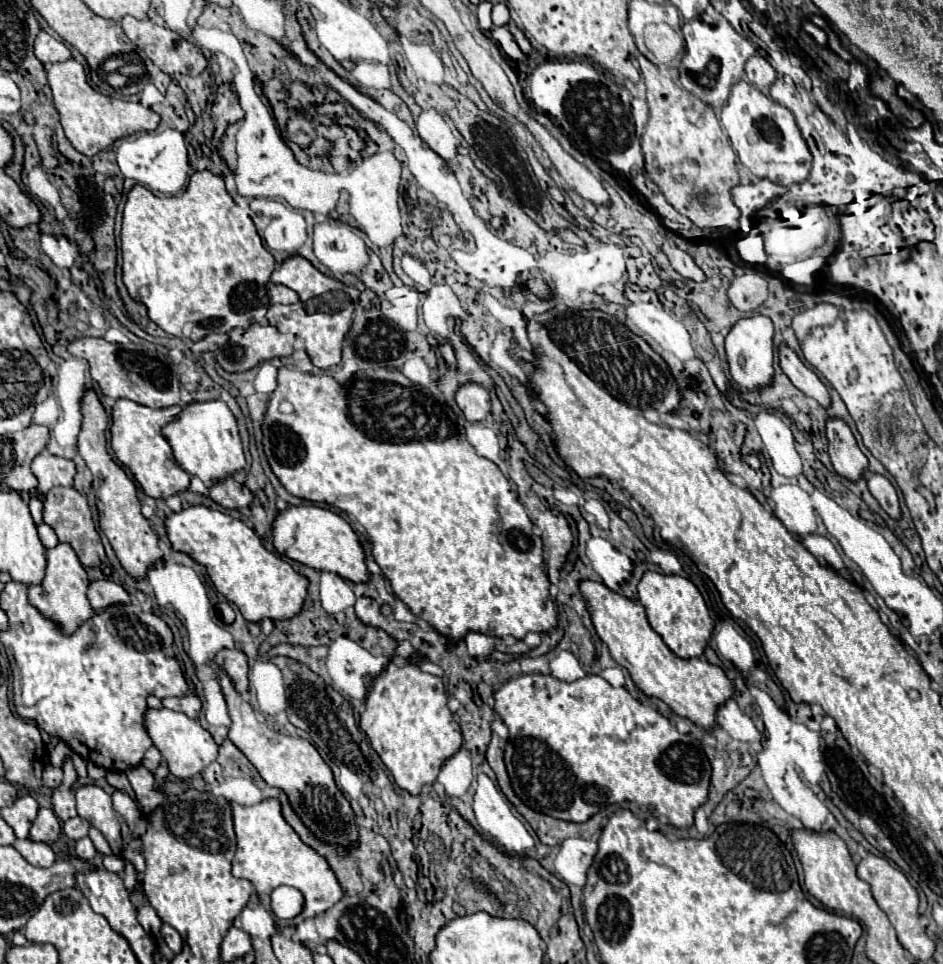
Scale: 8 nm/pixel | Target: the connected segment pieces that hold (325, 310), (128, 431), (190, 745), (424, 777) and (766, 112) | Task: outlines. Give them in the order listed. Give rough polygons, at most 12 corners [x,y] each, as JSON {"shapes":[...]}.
{"shapes":[[[284,260],[270,278],[298,292],[268,322],[304,340],[314,366],[340,362],[358,290]],[[118,398],[112,450],[144,494],[188,490],[162,436],[182,408]],[[146,708],[144,728],[178,778],[218,756],[212,736],[184,712]],[[394,664],[360,716],[412,796],[464,742],[442,680]],[[738,82],[720,116],[742,164],[800,184],[812,154],[792,112]]]}

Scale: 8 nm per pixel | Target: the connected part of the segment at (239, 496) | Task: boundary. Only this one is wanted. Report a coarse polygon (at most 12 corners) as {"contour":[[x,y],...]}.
{"contour":[[232,476],[212,484],[208,496],[222,508],[244,508],[252,492]]}

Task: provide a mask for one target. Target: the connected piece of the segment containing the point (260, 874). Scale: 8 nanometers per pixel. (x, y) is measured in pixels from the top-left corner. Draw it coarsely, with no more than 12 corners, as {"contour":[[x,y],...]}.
{"contour":[[278,800],[232,804],[232,874],[306,900],[296,924],[342,898],[322,856],[286,824]]}

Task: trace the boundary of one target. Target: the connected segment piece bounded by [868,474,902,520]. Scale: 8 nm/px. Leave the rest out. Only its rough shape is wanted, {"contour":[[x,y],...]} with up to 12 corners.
{"contour":[[880,474],[868,478],[870,494],[882,510],[900,520],[894,486]]}

